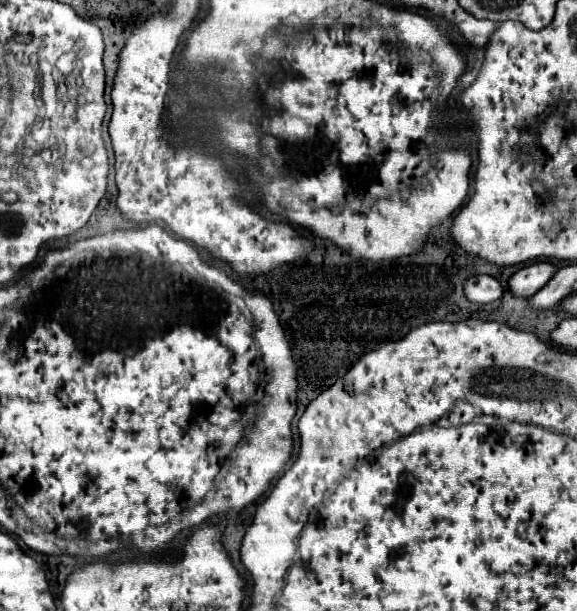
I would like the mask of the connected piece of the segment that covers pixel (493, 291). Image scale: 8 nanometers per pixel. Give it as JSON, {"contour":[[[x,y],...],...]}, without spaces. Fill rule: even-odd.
{"contour":[[[474,275],[464,281],[464,297],[472,303],[492,303],[502,297],[502,285],[490,275]]]}

